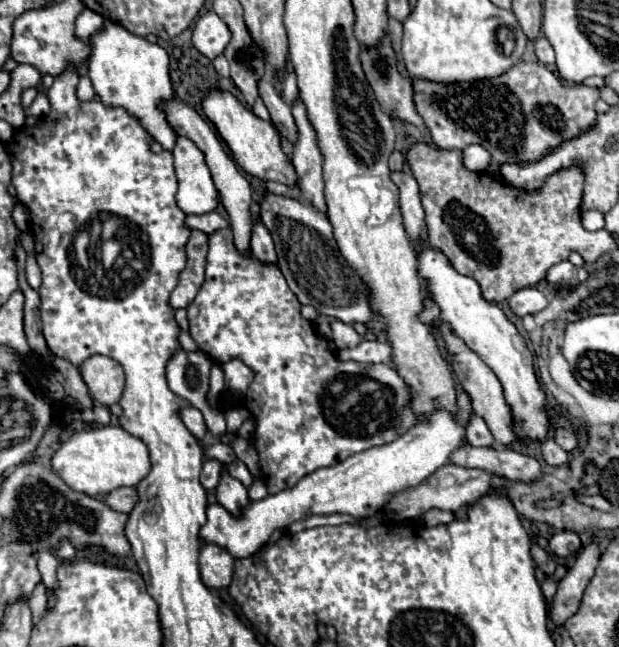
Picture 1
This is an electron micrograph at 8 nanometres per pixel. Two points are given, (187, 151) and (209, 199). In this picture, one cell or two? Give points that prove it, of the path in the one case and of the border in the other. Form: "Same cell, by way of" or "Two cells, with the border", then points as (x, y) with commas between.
Same cell, by way of (193, 174), (208, 191)

